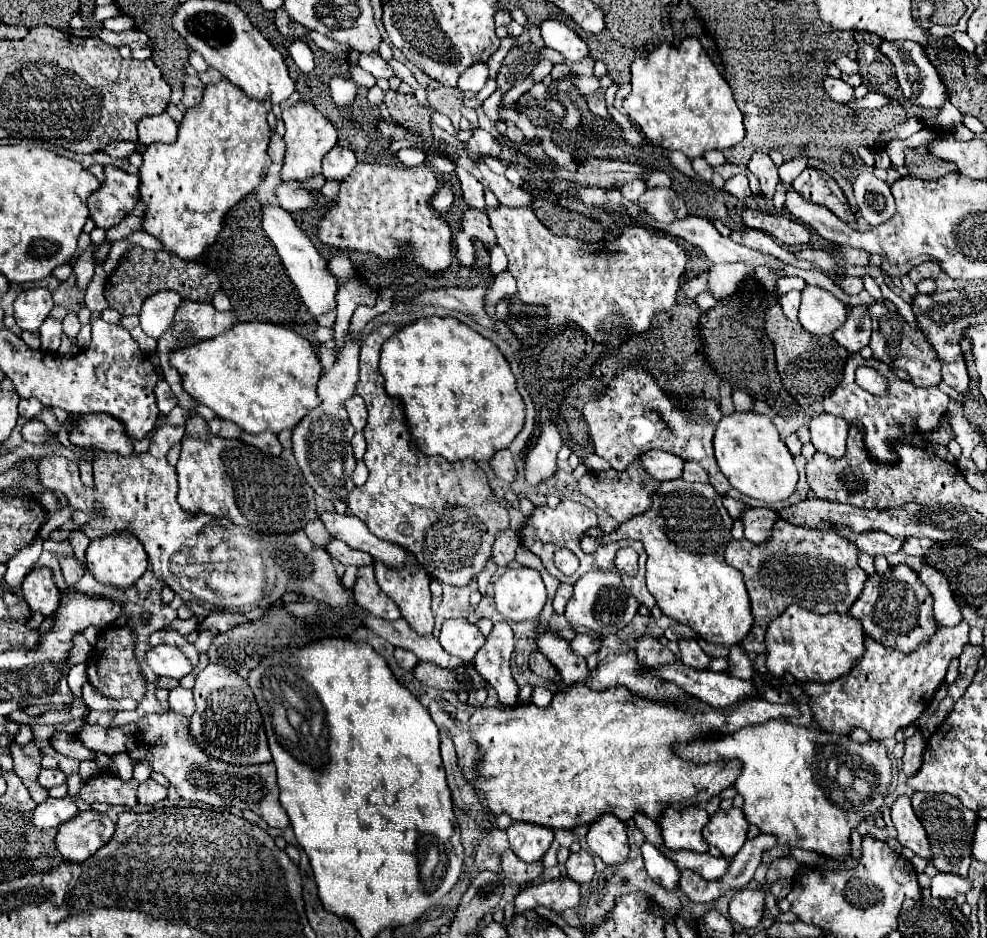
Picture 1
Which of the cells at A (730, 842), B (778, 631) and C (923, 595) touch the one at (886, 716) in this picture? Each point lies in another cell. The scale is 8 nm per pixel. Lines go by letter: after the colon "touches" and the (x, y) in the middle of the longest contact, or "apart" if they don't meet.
A: apart
B: touches (840, 676)
C: touches (899, 649)

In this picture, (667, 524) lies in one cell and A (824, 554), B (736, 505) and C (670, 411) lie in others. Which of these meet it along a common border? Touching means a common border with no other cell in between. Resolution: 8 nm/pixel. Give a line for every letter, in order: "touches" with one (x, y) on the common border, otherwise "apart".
A: touches (745, 588)
B: touches (725, 509)
C: touches (714, 488)

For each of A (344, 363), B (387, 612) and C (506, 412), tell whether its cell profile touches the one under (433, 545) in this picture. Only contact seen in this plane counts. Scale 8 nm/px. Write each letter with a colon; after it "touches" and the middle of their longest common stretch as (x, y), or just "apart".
A: touches (359, 366)
B: apart
C: touches (404, 416)

